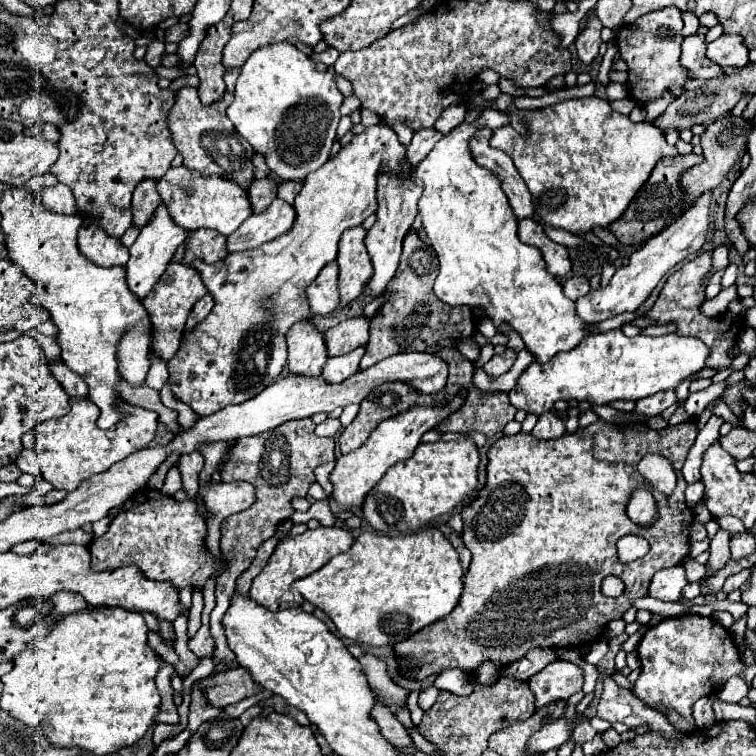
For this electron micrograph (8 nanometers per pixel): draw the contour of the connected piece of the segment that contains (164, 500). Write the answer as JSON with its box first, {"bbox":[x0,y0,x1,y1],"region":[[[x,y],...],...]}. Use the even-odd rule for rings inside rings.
{"bbox":[88,488,228,590],"region":[[[142,488],[124,502],[108,532],[96,538],[88,550],[96,572],[136,564],[146,578],[170,582],[176,590],[186,586],[192,590],[204,590],[206,582],[210,578],[216,580],[224,570],[224,564],[228,564],[220,554],[214,556],[208,550],[206,534],[208,528],[200,516],[200,506],[196,500],[178,502],[160,490]]]}

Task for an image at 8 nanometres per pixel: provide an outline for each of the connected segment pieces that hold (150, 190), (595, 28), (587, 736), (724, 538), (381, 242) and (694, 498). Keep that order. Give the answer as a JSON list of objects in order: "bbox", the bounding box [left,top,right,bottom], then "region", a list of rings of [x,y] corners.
[{"bbox":[132,178,162,228],"region":[[[150,178],[142,180],[142,182],[136,186],[134,196],[132,196],[134,224],[142,228],[142,226],[152,218],[152,214],[154,214],[154,210],[156,210],[156,206],[158,206],[160,202],[162,202],[162,200],[160,200],[160,194],[156,192],[156,180],[150,180]]]},{"bbox":[576,16,602,64],"region":[[[592,16],[586,24],[586,30],[578,34],[576,38],[576,50],[578,50],[578,58],[584,62],[584,64],[590,64],[596,56],[598,56],[598,48],[600,48],[600,30],[602,30],[602,24],[596,16]]]},{"bbox":[572,720,596,744],"region":[[[588,720],[580,722],[580,724],[574,728],[574,732],[572,732],[572,740],[578,742],[578,744],[584,744],[586,740],[592,740],[594,736],[596,736],[596,730],[588,724]]]},{"bbox":[708,530,730,574],"region":[[[718,530],[718,534],[712,538],[710,542],[710,560],[708,566],[712,568],[712,572],[716,574],[720,568],[726,566],[726,562],[730,560],[730,550],[728,550],[728,542],[730,542],[730,534],[726,530]]]},{"bbox":[366,170,422,298],"region":[[[386,170],[378,178],[378,212],[376,212],[378,220],[366,234],[366,248],[368,248],[368,254],[374,264],[374,276],[368,282],[370,298],[382,296],[384,288],[388,286],[388,280],[392,280],[392,276],[396,276],[404,236],[408,234],[408,230],[418,214],[416,202],[420,198],[420,192],[422,192],[420,184],[412,184],[410,178],[398,178],[396,174],[390,174]]]},{"bbox":[686,482,702,508],"region":[[[702,482],[688,484],[688,488],[686,488],[686,502],[688,502],[688,506],[692,508],[692,506],[698,504],[700,500],[702,500]]]}]

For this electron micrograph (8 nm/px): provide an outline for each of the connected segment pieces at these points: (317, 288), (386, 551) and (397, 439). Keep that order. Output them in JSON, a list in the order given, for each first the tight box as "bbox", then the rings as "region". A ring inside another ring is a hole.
[{"bbox":[306,264,340,314],"region":[[[328,264],[306,290],[312,314],[330,314],[340,306],[338,296],[338,264]]]},{"bbox":[292,528,462,646],"region":[[[436,528],[420,530],[406,536],[380,536],[374,532],[364,532],[356,538],[352,548],[344,554],[334,556],[326,566],[314,574],[296,580],[292,588],[302,594],[304,600],[324,610],[336,624],[340,636],[366,646],[394,646],[412,634],[420,632],[428,624],[434,624],[448,616],[460,600],[462,594],[462,566],[452,544]]]},{"bbox":[330,396,464,508],"region":[[[462,396],[454,398],[450,404],[444,404],[444,406],[414,406],[410,408],[408,412],[400,414],[400,416],[394,416],[390,420],[384,420],[372,434],[370,438],[366,440],[366,444],[362,448],[358,448],[356,452],[350,452],[350,454],[344,454],[336,460],[336,468],[332,470],[330,474],[330,482],[334,486],[332,490],[332,498],[350,508],[350,506],[362,506],[368,492],[374,488],[374,484],[380,482],[380,478],[386,474],[386,470],[390,466],[394,466],[396,462],[400,462],[402,458],[410,458],[416,450],[416,446],[420,444],[420,438],[424,432],[432,430],[436,424],[440,424],[450,412],[458,410],[460,404],[464,402]]]}]

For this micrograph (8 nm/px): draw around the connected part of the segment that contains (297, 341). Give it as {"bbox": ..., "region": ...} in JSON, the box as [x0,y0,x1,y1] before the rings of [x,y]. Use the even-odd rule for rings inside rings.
{"bbox":[286,322,328,376],"region":[[[298,322],[286,338],[288,370],[296,376],[322,376],[328,360],[324,336],[310,322]]]}

